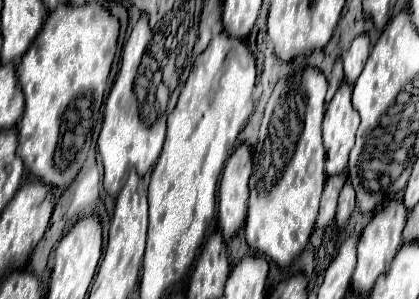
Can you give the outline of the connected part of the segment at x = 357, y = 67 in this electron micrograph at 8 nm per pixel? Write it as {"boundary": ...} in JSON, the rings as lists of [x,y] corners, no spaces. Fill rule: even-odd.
{"boundary":[[[361,34],[353,40],[349,52],[345,54],[343,58],[343,64],[345,64],[345,80],[349,84],[353,84],[359,74],[363,72],[363,66],[367,62],[367,56],[369,56],[369,36],[367,34]]]}

